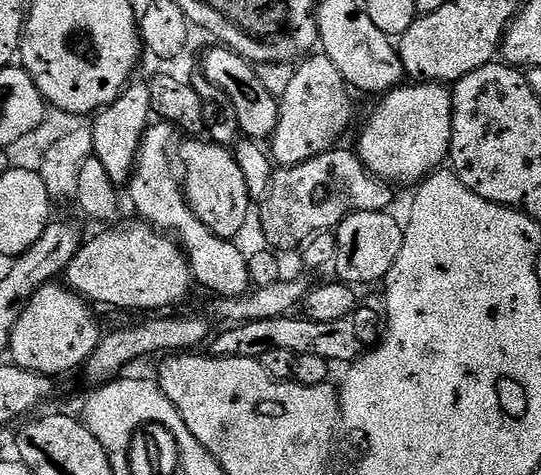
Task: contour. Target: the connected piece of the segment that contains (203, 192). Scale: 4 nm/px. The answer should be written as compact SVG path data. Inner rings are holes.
M200 137L185 138L180 147L178 163L182 168L182 186L190 209L218 237L235 240L236 234L244 227L248 219L250 200L242 169L238 169L235 154L227 146L220 146ZM181 163L181 164L180 164ZM184 166L184 171L183 167Z

